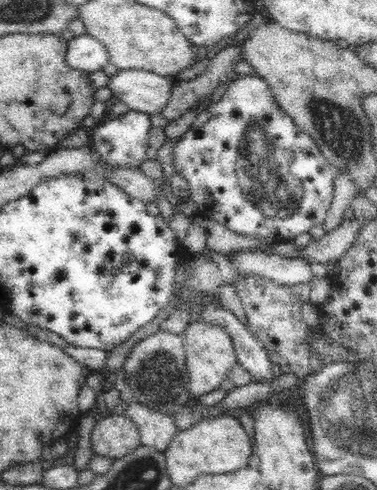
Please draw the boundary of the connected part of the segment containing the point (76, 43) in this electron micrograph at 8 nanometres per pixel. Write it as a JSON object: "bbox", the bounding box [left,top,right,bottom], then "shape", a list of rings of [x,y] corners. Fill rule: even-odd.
{"bbox":[67,33,109,72],"shape":[[[87,33],[69,39],[67,65],[75,70],[95,72],[109,62],[107,47]]]}

